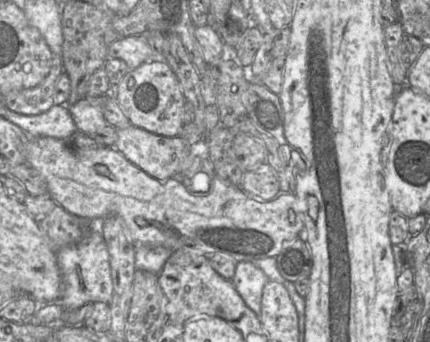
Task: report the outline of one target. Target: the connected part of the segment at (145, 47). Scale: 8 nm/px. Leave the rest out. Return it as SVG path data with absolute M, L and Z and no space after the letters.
M133 35L114 41L107 48L108 58L123 60L129 70L134 70L150 61L154 50L145 35Z

